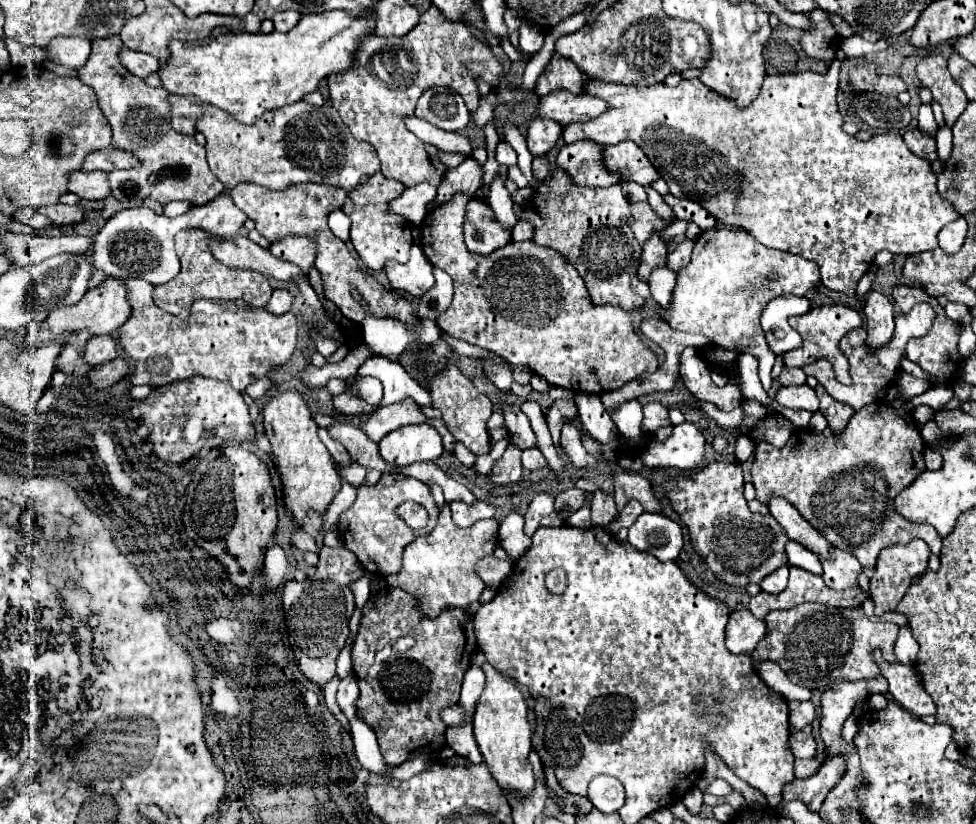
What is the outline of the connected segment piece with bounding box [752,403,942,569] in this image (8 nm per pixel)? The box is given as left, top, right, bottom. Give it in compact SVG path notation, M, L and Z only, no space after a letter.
M872 403L860 409L860 413L854 413L840 435L826 437L824 433L808 433L798 429L792 431L788 443L782 449L772 449L770 453L766 441L756 443L752 463L752 483L756 487L756 499L768 505L774 495L786 497L786 501L790 501L798 509L798 513L820 531L820 535L824 535L834 547L852 553L864 569L876 567L876 557L884 547L890 547L894 543L908 543L916 537L924 539L934 555L940 555L942 539L936 529L932 529L932 525L916 525L914 521L900 517L894 507L896 495L906 489L922 471L926 471L926 447L928 445L922 439L920 429L916 427L916 421L910 413L906 413L904 409L886 407L884 403Z

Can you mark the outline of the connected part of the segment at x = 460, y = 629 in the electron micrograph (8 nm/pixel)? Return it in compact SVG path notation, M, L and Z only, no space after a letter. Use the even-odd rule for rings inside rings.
M386 585L380 593L370 595L368 603L362 607L360 633L352 647L352 669L360 687L356 707L360 719L376 733L378 745L390 767L398 767L418 755L432 755L446 745L442 711L458 703L460 685L466 669L472 665L474 651L474 619L466 609L444 607L436 619L430 619L424 615L420 599L404 589Z

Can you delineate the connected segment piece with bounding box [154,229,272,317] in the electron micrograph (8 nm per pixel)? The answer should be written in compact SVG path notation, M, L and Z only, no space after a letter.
M182 229L176 235L176 253L180 257L182 269L180 273L168 283L168 285L158 285L154 289L154 303L176 315L176 317L188 317L188 307L192 305L194 299L198 297L208 297L208 299L244 299L250 305L264 307L268 297L272 295L272 289L268 285L268 279L252 269L232 269L220 261L216 261L208 249L208 233L202 229Z

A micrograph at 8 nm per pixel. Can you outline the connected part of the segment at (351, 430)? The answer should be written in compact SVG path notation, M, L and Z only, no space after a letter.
M332 425L328 429L328 433L340 441L350 457L364 465L364 467L374 467L382 473L388 473L388 471L400 471L400 467L392 465L392 463L386 463L382 457L380 457L380 451L378 451L378 443L374 441L368 441L368 437L364 437L364 431L356 429L356 427L346 427L346 425Z

